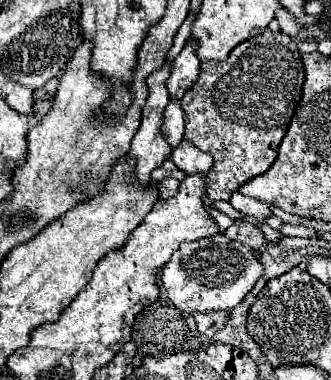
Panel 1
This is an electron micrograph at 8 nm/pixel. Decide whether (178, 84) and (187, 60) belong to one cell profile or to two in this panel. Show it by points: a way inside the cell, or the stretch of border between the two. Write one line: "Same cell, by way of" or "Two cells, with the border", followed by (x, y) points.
Same cell, by way of (183, 75)

